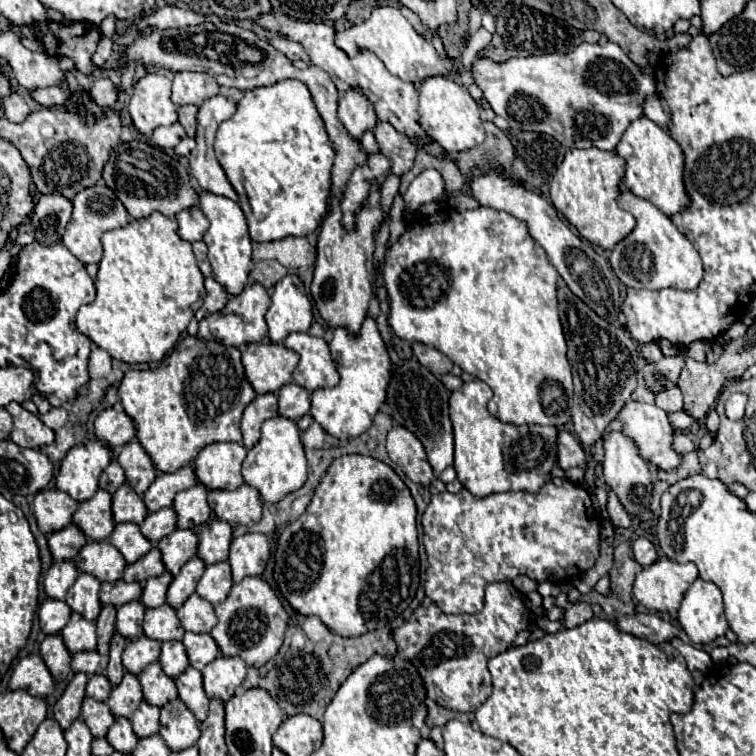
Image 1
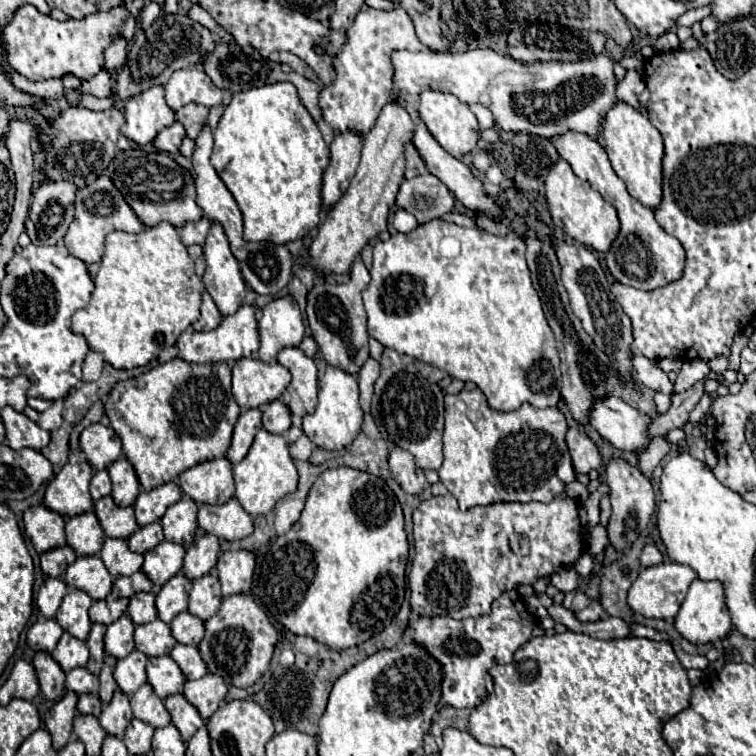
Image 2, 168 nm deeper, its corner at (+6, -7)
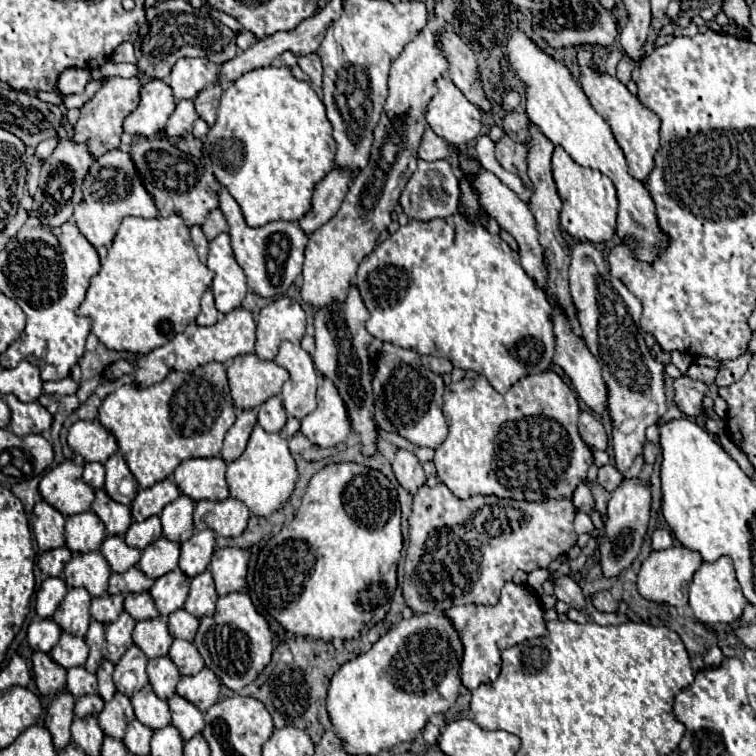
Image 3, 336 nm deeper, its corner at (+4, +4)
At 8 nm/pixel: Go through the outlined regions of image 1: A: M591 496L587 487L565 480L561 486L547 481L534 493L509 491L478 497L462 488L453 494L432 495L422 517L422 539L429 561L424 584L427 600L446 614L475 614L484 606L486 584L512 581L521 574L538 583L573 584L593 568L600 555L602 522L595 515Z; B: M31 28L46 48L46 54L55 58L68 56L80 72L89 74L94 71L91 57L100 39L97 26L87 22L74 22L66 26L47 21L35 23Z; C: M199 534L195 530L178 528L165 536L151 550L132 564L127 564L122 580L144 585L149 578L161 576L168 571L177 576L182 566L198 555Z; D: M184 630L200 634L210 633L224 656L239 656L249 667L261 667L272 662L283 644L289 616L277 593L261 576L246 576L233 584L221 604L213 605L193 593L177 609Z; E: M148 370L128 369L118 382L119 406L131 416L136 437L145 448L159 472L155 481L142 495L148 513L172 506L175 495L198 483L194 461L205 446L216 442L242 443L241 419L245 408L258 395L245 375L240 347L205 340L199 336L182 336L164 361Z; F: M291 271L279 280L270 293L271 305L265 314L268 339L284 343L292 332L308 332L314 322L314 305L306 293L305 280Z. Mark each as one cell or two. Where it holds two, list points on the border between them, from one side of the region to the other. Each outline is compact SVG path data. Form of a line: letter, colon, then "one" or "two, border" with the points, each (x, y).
A: one
B: one
C: two, border (156, 544), (160, 551), (162, 564), (166, 570)
D: two, border (214, 605), (216, 623), (210, 630), (210, 633)
E: two, border (193, 465), (182, 465), (174, 471), (159, 472)
F: one

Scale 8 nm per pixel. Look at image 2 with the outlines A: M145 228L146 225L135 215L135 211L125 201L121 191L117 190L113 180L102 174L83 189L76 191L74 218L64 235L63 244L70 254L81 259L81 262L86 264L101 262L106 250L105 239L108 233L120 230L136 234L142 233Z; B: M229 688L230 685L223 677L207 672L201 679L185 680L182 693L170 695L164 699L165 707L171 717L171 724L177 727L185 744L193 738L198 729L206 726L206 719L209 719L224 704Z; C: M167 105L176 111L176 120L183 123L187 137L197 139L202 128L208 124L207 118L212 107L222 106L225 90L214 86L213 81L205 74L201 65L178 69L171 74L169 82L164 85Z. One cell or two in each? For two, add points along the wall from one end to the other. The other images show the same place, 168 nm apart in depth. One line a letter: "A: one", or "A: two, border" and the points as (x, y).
A: one
B: two, border (182, 693), (184, 698), (205, 720)
C: two, border (209, 108), (205, 104), (188, 102), (176, 112)

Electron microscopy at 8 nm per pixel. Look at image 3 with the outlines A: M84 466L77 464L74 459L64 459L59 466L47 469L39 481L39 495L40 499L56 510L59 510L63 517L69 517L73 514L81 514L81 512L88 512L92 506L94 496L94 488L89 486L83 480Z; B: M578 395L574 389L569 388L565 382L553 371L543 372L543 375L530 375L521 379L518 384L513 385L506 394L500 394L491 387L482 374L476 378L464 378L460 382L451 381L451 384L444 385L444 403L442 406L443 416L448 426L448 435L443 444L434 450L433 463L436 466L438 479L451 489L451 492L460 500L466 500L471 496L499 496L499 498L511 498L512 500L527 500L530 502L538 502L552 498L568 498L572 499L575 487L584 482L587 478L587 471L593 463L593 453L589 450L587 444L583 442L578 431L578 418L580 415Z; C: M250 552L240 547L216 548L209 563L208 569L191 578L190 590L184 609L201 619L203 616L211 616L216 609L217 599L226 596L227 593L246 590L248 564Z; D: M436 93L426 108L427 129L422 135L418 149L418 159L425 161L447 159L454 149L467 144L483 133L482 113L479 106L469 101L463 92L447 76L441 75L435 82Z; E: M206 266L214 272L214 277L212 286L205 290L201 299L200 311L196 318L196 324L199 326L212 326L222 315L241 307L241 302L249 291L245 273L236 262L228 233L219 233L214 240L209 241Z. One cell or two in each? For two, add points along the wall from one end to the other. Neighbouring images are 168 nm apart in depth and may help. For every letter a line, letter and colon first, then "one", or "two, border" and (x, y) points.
A: one
B: one
C: two, border (208, 568), (214, 581), (216, 593), (219, 596)
D: two, border (427, 128), (431, 128), (446, 142), (455, 147)
E: two, border (211, 289), (214, 304), (221, 315)

